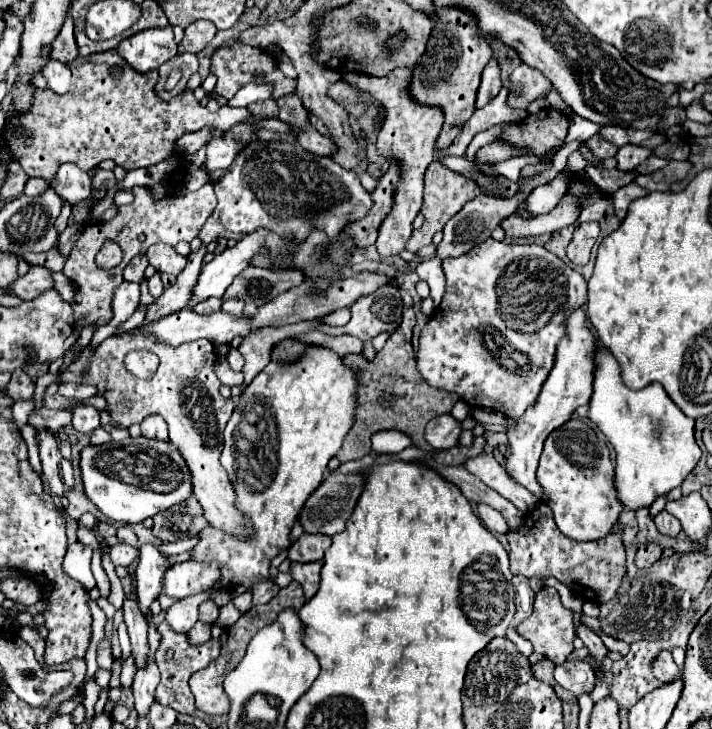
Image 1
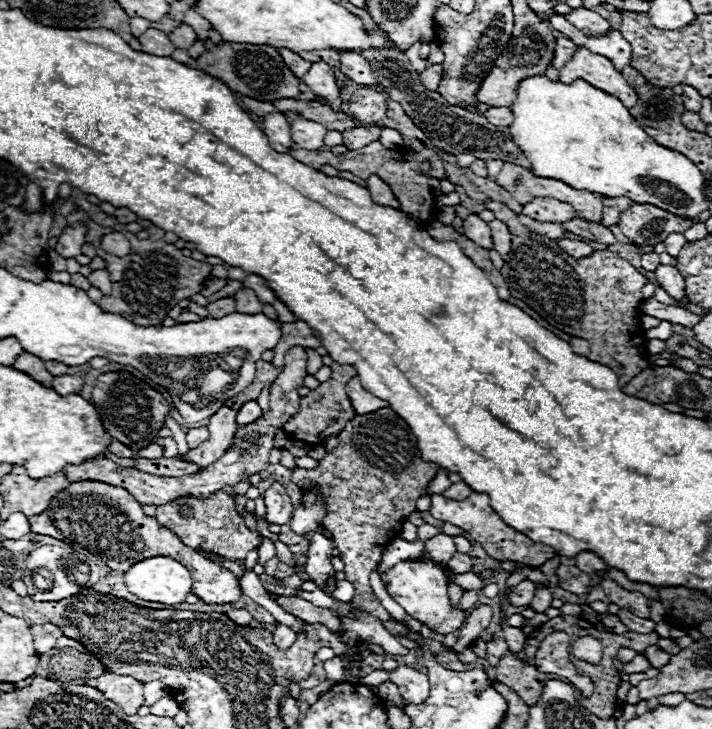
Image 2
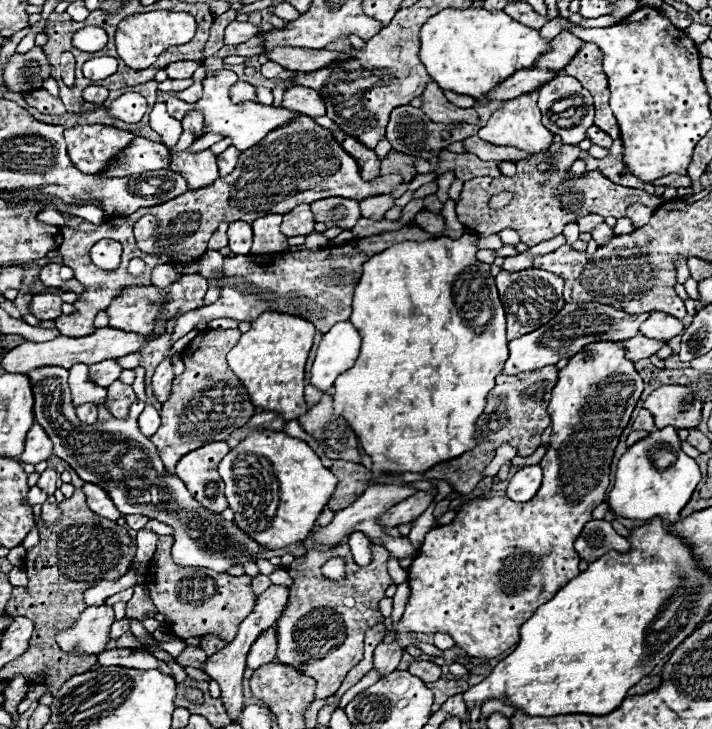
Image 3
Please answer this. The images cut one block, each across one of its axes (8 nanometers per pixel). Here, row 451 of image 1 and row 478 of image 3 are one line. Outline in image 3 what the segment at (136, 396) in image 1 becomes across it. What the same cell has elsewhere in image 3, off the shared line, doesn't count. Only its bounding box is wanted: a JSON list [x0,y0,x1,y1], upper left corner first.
[176,442,230,512]

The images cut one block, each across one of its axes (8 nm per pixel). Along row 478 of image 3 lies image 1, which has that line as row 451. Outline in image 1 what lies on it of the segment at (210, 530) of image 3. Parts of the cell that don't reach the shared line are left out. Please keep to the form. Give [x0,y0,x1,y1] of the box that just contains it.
[80,436,192,524]

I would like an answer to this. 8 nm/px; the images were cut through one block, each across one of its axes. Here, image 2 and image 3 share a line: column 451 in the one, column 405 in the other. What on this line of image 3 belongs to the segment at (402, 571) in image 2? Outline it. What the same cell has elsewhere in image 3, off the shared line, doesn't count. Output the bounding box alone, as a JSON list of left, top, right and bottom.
[384,342,644,660]

